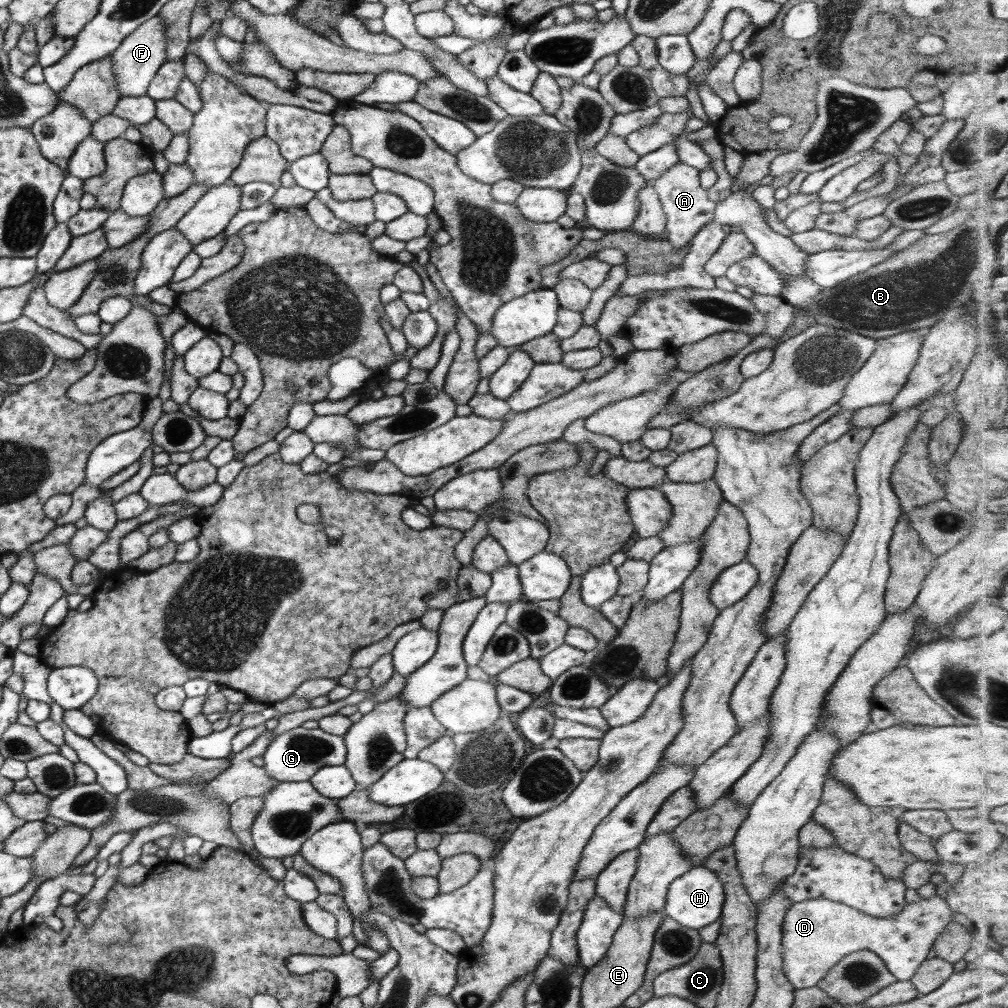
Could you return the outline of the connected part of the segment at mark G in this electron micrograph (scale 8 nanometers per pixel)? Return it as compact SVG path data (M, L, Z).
M294 728L276 736L268 746L264 758L264 771L268 777L282 782L309 781L320 768L343 766L347 756L344 737L328 734L320 728Z

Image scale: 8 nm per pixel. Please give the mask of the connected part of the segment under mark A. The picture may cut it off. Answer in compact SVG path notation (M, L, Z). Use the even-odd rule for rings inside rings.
M679 162L663 172L651 185L655 188L666 215L666 236L670 244L676 249L686 248L693 236L714 218L717 207L717 203L708 198L707 190L700 187L699 170L688 166L688 163Z

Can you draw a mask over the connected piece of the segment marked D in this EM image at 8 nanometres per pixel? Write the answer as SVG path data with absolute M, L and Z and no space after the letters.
M933 895L906 903L891 917L864 914L847 904L826 898L808 899L790 905L782 929L785 951L783 971L795 990L816 987L826 973L851 952L869 950L876 953L897 980L909 981L916 969L928 958L934 941L958 917L948 906L945 895Z

